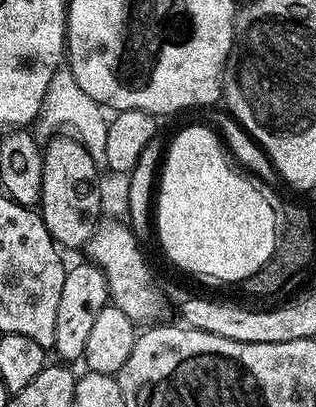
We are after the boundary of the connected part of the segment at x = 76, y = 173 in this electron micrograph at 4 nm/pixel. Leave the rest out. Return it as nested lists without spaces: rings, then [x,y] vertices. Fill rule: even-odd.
[[[56,135],[47,142],[43,149],[43,174],[41,175],[41,195],[39,205],[41,216],[49,235],[55,240],[56,245],[67,249],[82,250],[90,241],[91,236],[101,221],[101,210],[99,206],[99,178],[101,169],[90,157],[85,146],[80,144],[71,135]]]

